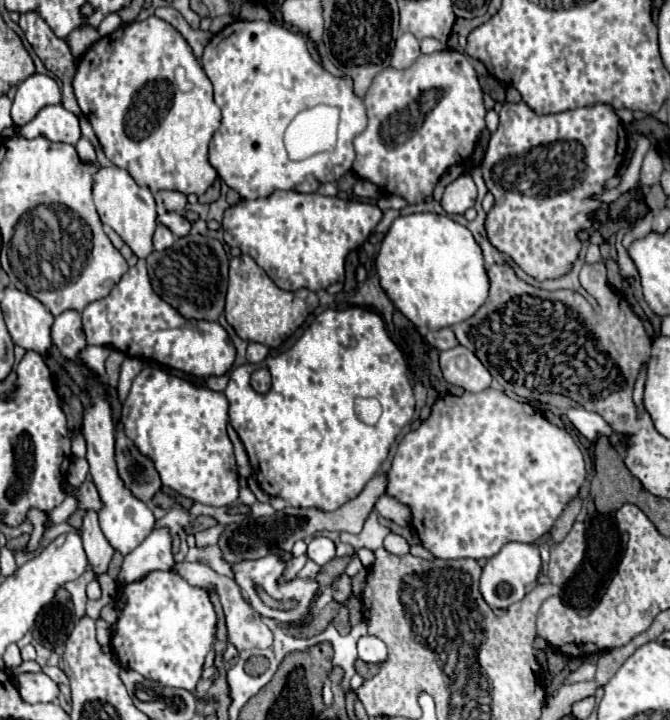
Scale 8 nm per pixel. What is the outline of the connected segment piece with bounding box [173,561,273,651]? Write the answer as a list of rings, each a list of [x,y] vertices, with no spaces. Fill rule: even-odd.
[[[183,561],[183,563],[177,563],[173,569],[175,569],[179,575],[183,575],[189,583],[197,583],[197,585],[203,587],[203,589],[207,589],[207,585],[209,585],[211,589],[217,591],[217,595],[219,595],[219,599],[221,599],[221,605],[223,605],[225,619],[227,619],[227,643],[235,645],[237,651],[251,649],[251,647],[261,647],[261,649],[265,649],[265,647],[271,645],[273,633],[267,629],[267,625],[263,625],[259,613],[245,601],[245,597],[243,597],[239,585],[237,585],[233,579],[221,577],[221,575],[217,575],[213,569],[209,569],[209,567],[201,565],[201,563],[187,563],[187,561]]]

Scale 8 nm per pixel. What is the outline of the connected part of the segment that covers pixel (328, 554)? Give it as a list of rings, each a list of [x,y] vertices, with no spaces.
[[[321,535],[313,537],[309,541],[309,545],[307,545],[307,557],[311,561],[315,561],[317,565],[329,563],[335,557],[335,545],[333,545],[333,541],[327,539],[327,537],[321,537]]]

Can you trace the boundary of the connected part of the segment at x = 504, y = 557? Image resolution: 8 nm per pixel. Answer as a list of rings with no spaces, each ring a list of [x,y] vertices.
[[[507,543],[495,557],[491,557],[481,573],[479,591],[489,607],[509,607],[525,597],[527,589],[537,583],[537,575],[541,571],[541,557],[535,545],[531,543]]]

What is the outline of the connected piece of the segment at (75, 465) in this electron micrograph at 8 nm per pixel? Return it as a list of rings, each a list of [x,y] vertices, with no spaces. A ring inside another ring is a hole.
[[[75,459],[71,463],[71,469],[67,471],[67,483],[73,487],[73,489],[79,489],[79,485],[85,481],[87,477],[87,471],[89,471],[89,465],[85,459]]]

